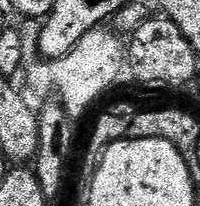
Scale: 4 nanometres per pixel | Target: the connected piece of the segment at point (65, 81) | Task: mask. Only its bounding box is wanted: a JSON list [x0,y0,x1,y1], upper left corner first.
[20,20,127,120]

